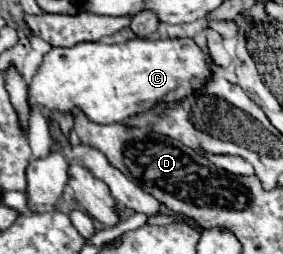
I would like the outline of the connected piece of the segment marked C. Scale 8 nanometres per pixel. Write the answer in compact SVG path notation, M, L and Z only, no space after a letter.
M131 39L127 43L79 43L71 49L51 49L45 53L39 71L27 85L29 105L41 111L77 113L81 111L89 121L99 125L121 123L131 115L151 109L157 103L177 103L203 87L211 75L211 57L201 51L191 39Z

